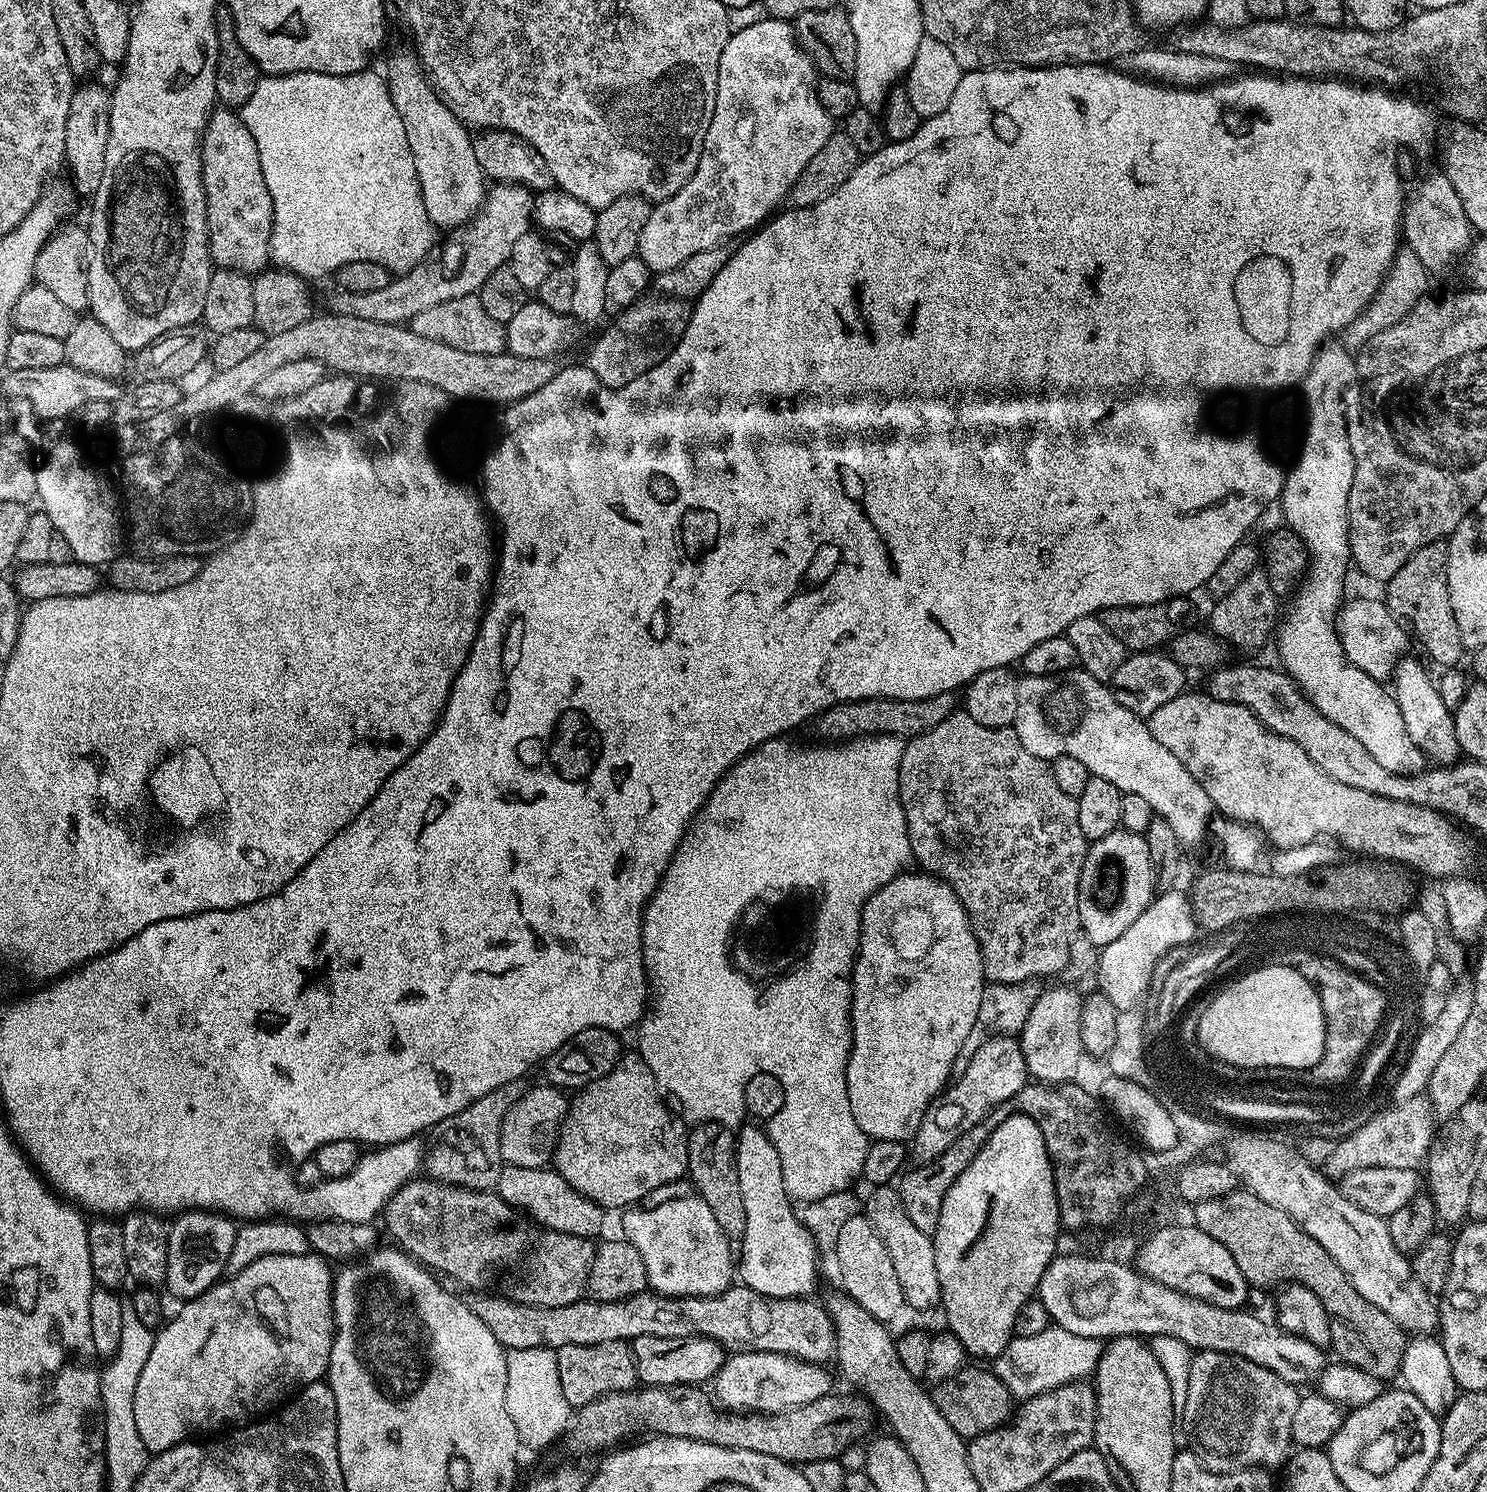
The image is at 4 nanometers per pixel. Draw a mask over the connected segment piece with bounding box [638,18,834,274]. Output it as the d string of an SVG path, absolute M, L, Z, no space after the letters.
M765 18L731 33L721 56L717 102L697 170L679 193L653 207L656 209L649 214L644 229L639 229L638 255L648 269L659 274L680 267L699 251L723 245L732 240L731 236L743 237L759 229L781 207L779 204L787 198L788 191L804 171L809 171L813 158L834 135L834 117L825 108L817 85L812 85L816 76L817 64L801 48L795 27L789 21Z

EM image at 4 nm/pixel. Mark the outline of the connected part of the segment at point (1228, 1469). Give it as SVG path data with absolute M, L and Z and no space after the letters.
M1206 1352L1195 1357L1194 1368L1197 1373L1216 1372L1208 1393L1200 1400L1200 1409L1194 1412L1194 1451L1204 1468L1217 1474L1235 1474L1249 1468L1276 1470L1280 1463L1281 1467L1293 1447L1292 1427L1300 1401L1297 1389L1241 1356Z

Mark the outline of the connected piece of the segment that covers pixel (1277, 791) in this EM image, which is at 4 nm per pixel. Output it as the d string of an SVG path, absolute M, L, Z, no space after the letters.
M1181 691L1173 700L1168 700L1152 716L1147 717L1146 723L1150 734L1162 746L1166 746L1184 766L1193 778L1201 784L1202 789L1210 796L1213 809L1223 819L1234 820L1241 824L1254 826L1256 821L1264 820L1276 836L1284 836L1284 840L1306 840L1316 832L1316 828L1324 828L1332 820L1332 812L1336 812L1336 804L1340 804L1340 796L1344 796L1344 788L1336 788L1336 780L1328 784L1324 777L1328 774L1324 768L1314 761L1308 764L1310 757L1304 760L1308 753L1302 746L1292 740L1269 732L1256 719L1249 708L1240 704L1226 704L1200 692Z

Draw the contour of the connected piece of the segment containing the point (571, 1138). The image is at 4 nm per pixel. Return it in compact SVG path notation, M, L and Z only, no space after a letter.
M633 1058L625 1064L617 1063L608 1071L608 1075L620 1080L620 1084L616 1084L616 1088L620 1088L620 1096L600 1096L600 1100L584 1100L584 1104L579 1104L580 1108L575 1104L571 1105L562 1138L562 1174L566 1182L570 1182L574 1190L578 1190L578 1194L590 1198L595 1204L600 1204L606 1210L624 1210L644 1202L651 1192L656 1192L675 1180L685 1179L688 1171L689 1137L686 1135L686 1128L684 1132L685 1121L679 1115L676 1117L664 1105L665 1097L660 1085L656 1083L656 1075L644 1060Z

